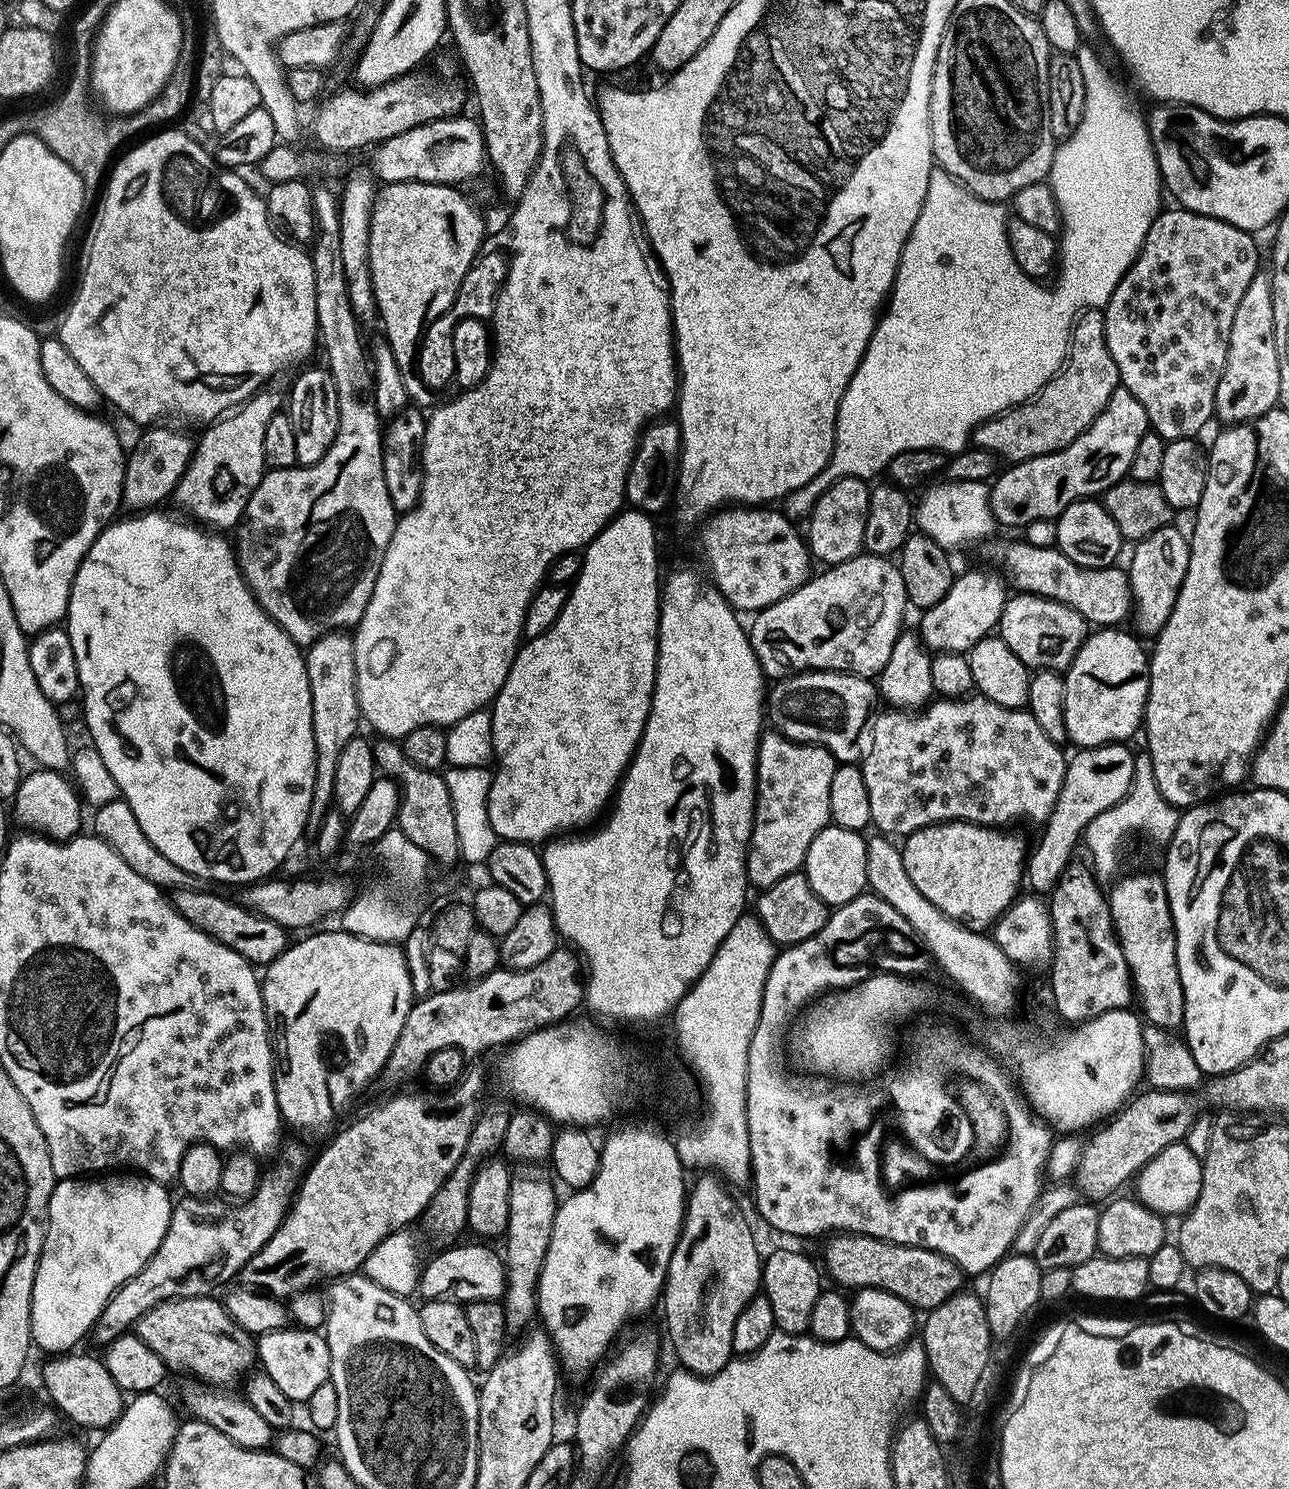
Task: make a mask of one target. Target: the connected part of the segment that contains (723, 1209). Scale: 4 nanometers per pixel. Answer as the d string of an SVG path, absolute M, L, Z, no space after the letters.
M700 1174L696 1185L691 1185L686 1196L684 1220L680 1224L680 1239L677 1240L668 1263L668 1274L662 1289L664 1324L668 1327L668 1340L676 1351L685 1369L697 1374L719 1370L733 1359L732 1325L742 1308L757 1295L762 1284L762 1252L756 1245L756 1236L748 1225L742 1209L731 1196L729 1185L719 1175Z

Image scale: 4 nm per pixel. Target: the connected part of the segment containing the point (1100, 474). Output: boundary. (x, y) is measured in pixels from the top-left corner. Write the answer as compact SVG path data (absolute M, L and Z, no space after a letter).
M1123 386L1116 388L1099 418L1068 448L1013 463L991 481L988 497L997 525L1023 526L1035 520L1055 520L1062 514L1062 510L1066 510L1066 506L1070 506L1075 500L1099 497L1107 488L1129 475L1128 467L1134 459L1134 449L1137 448L1138 442L1142 442L1142 434L1149 431L1149 428L1148 415L1146 410L1142 410L1142 402L1138 402L1138 398L1134 398L1134 394L1130 394Z

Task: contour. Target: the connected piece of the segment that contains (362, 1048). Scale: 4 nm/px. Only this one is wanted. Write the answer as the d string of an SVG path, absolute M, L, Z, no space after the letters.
M336 930L336 932L316 932L316 933L315 933L315 932L316 932L316 931L313 931L313 932L312 932L312 933L311 933L311 934L308 934L308 935L312 935L312 934L313 934L313 936L308 936L308 937L306 937L306 938L305 938L305 940L300 940L300 941L298 941L298 942L297 942L297 944L296 944L296 941L295 941L295 942L292 942L292 943L289 943L289 945L288 945L288 948L287 948L287 949L286 949L286 951L285 951L285 952L284 952L284 953L282 953L282 955L280 955L280 957L279 957L279 958L277 958L277 960L276 960L276 961L275 961L275 962L274 962L274 963L273 963L273 964L270 964L270 965L267 965L267 967L265 967L265 968L264 968L264 969L263 969L263 972L262 972L262 998L263 998L263 999L264 999L264 1013L265 1013L265 1014L266 1014L266 1022L267 1022L267 1023L268 1023L268 1031L269 1031L269 1033L270 1033L270 1039L271 1039L271 1042L272 1042L272 1058L273 1058L273 1061L274 1061L274 1079L275 1079L275 1082L276 1082L276 1101L277 1101L277 1102L278 1102L278 1106L279 1106L279 1107L280 1107L280 1114L281 1114L281 1117L283 1117L283 1119L284 1119L284 1120L285 1120L285 1121L287 1121L287 1123L288 1123L288 1120L289 1120L289 1122L290 1122L290 1123L292 1123L292 1124L293 1124L293 1126L294 1126L294 1127L296 1127L296 1128L324 1128L324 1127L326 1127L326 1126L327 1126L327 1124L328 1124L328 1123L330 1123L330 1122L331 1122L331 1120L332 1120L332 1119L334 1119L334 1118L335 1118L335 1116L336 1116L336 1108L344 1108L344 1107L346 1107L346 1106L347 1106L347 1104L348 1104L348 1103L350 1103L350 1102L351 1102L351 1100L352 1100L352 1099L354 1099L354 1098L355 1098L355 1096L356 1096L356 1095L358 1095L358 1094L359 1094L359 1092L360 1092L360 1091L362 1091L362 1090L363 1090L363 1088L364 1088L364 1087L366 1087L366 1086L367 1086L367 1084L368 1084L368 1083L370 1083L370 1082L371 1082L371 1080L373 1080L373 1081L375 1081L375 1080L376 1080L376 1079L377 1079L377 1076L378 1076L378 1075L379 1075L379 1073L380 1073L380 1071L381 1071L381 1069L383 1069L383 1068L384 1068L384 1064L385 1064L385 1063L386 1063L386 1062L387 1062L387 1060L388 1060L388 1058L389 1058L389 1056L390 1056L390 1050L392 1050L392 1049L393 1049L393 1048L394 1048L394 1042L398 1042L398 1034L402 1034L402 1026L403 1026L403 1025L404 1025L404 1023L405 1023L405 1022L406 1022L406 1014L410 1014L410 1010L411 1010L411 1009L412 1009L412 1006L413 1006L413 1003L414 1003L414 995L413 995L413 992L412 992L412 988L411 988L411 976L410 976L410 970L408 970L408 969L407 969L407 958L406 958L406 957L404 957L404 949L403 949L403 947L401 947L401 945L400 945L400 944L399 944L399 943L388 943L388 942L386 942L386 941L376 941L376 940L368 940L368 939L367 939L367 938L366 938L366 937L360 937L360 936L356 936L356 935L355 935L355 934L354 934L354 933L348 933L348 932L346 932L346 931L343 931L343 930Z

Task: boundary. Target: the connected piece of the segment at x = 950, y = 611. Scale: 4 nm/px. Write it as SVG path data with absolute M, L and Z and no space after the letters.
M976 568L955 577L946 590L946 598L938 606L923 609L918 635L924 647L933 653L958 652L966 654L984 636L999 625L1000 615L1010 595L1009 585L999 571L983 572Z

